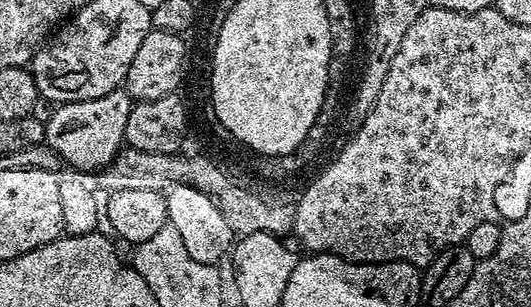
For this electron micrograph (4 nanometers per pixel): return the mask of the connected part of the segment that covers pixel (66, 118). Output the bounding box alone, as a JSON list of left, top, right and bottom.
[45,89,132,173]

